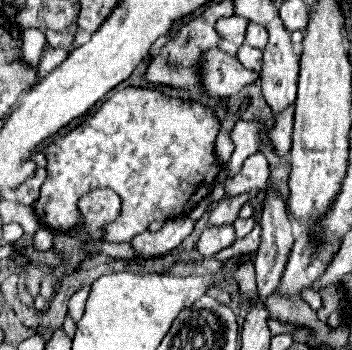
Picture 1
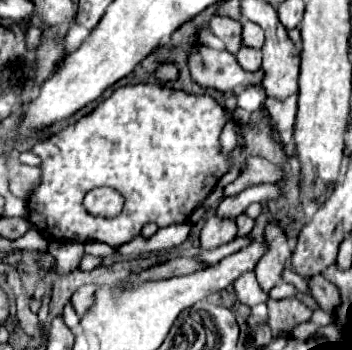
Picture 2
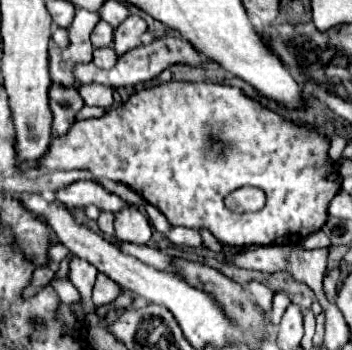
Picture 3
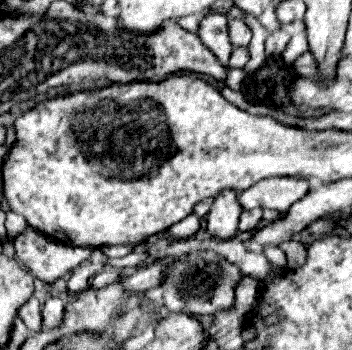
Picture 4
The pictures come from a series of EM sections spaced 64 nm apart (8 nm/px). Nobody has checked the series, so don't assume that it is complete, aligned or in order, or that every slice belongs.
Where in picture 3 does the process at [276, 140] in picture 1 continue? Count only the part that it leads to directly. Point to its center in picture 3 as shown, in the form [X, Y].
[63, 101]

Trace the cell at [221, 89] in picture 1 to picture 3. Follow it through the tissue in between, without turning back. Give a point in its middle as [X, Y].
[146, 62]

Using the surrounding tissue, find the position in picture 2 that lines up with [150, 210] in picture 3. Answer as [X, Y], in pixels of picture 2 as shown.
[201, 210]

